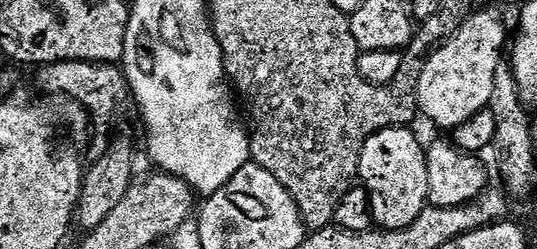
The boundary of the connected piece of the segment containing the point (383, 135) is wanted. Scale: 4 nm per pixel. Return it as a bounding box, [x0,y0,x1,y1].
[359,127,429,230]

